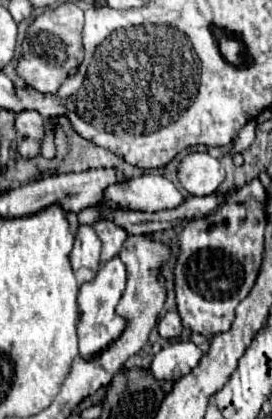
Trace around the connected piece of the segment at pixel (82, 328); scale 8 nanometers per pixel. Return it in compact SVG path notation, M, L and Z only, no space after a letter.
M118 256L110 258L110 262L106 262L104 268L100 268L96 272L96 278L92 282L80 286L80 292L78 292L78 312L80 312L78 346L80 346L80 354L84 358L88 358L96 352L102 352L124 332L126 320L116 314L116 304L120 302L120 298L124 294L124 286L126 286L126 266L122 264L122 260Z

